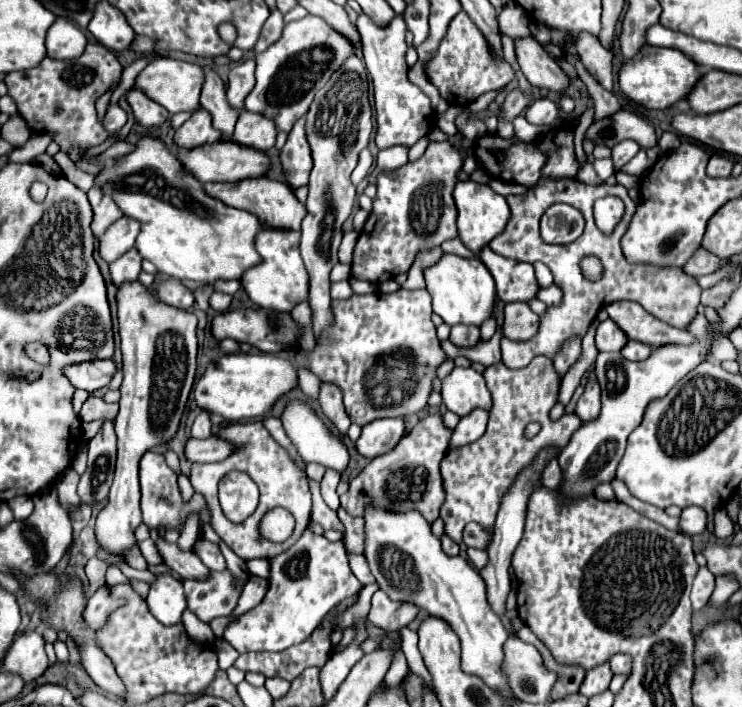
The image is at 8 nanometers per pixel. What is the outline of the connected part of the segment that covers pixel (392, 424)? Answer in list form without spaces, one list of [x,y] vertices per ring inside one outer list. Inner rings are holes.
[[[382,418],[366,424],[362,428],[360,438],[356,440],[356,448],[366,458],[376,458],[390,452],[404,434],[402,418]]]

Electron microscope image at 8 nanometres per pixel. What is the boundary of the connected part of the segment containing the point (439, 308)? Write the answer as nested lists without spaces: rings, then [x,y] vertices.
[[[442,254],[442,258],[424,270],[426,290],[432,296],[434,312],[448,324],[474,324],[480,326],[494,312],[494,280],[490,270],[482,264],[478,256],[460,258],[454,254]]]

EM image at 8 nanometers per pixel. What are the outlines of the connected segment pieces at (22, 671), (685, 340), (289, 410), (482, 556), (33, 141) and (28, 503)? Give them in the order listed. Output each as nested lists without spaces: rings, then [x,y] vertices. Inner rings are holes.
[[[36,630],[20,634],[2,662],[2,670],[20,676],[24,684],[32,684],[46,672],[46,668],[48,656],[44,652],[44,638]]]
[[[620,300],[608,304],[606,312],[626,332],[630,340],[652,344],[652,348],[660,348],[662,344],[692,344],[696,340],[690,332],[682,332],[654,318],[638,302]]]
[[[294,398],[286,404],[282,416],[282,426],[290,438],[290,442],[294,444],[298,456],[310,464],[310,462],[316,462],[316,464],[322,464],[324,468],[332,468],[336,472],[344,472],[350,464],[350,454],[348,454],[348,448],[344,446],[344,442],[340,440],[338,434],[334,434],[326,424],[324,420],[316,414],[316,410],[312,408],[312,404],[308,400],[300,400],[300,398]]]
[[[468,548],[468,550],[466,550],[466,554],[468,554],[468,560],[470,560],[478,570],[482,570],[482,568],[488,564],[488,552],[486,552],[486,550]]]
[[[50,133],[32,135],[23,146],[16,148],[9,155],[9,163],[31,162],[37,156],[46,152],[52,140],[53,136]]]
[[[14,498],[12,502],[8,502],[8,506],[12,508],[12,512],[14,512],[14,520],[24,520],[24,518],[28,518],[30,514],[32,514],[32,510],[34,510],[34,502],[32,502],[32,498]]]

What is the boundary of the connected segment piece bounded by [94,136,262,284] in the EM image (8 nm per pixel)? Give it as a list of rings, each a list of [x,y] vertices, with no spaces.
[[[140,138],[130,154],[116,158],[112,166],[98,172],[94,186],[100,186],[124,216],[140,222],[136,248],[158,272],[178,280],[212,284],[216,278],[240,280],[246,268],[260,262],[254,248],[254,236],[262,228],[258,218],[206,194],[202,182],[180,164],[160,138]]]

